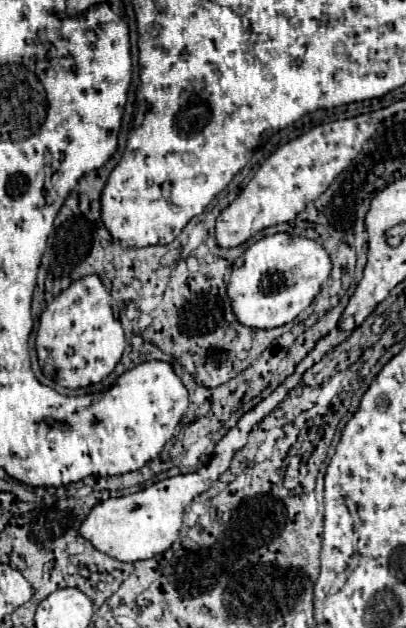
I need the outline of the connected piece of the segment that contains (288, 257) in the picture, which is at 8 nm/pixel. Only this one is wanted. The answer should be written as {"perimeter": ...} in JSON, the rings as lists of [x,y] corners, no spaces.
{"perimeter":[[[275,233],[255,241],[235,263],[227,293],[235,317],[253,329],[273,329],[303,313],[329,279],[331,257],[317,241]]]}

